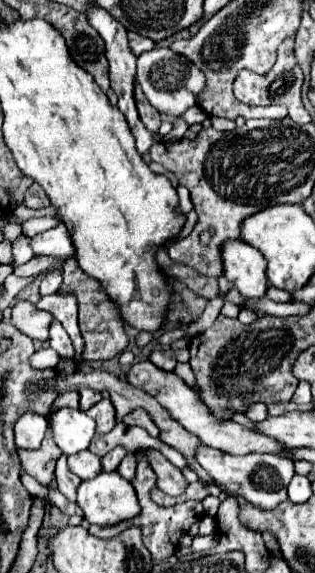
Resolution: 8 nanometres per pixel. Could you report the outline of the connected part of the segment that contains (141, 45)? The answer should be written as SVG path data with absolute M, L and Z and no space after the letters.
M128 32L128 40L130 40L130 48L132 52L138 56L142 52L148 52L148 50L154 50L156 44L150 40L150 38L144 38L140 34L134 34L134 32Z

